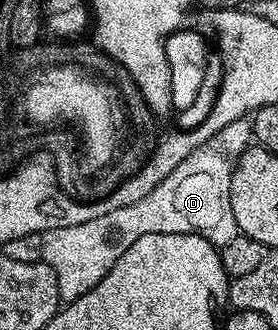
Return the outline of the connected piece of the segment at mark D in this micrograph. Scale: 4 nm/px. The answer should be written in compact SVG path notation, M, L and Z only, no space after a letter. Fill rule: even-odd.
M251 119L235 120L230 122L216 135L214 140L208 141L203 148L197 152L192 152L154 190L150 190L144 198L138 198L138 202L122 206L118 210L110 210L110 214L102 214L98 218L90 218L90 222L78 222L78 226L58 226L54 230L43 233L40 245L42 246L42 260L54 270L54 278L58 278L58 294L61 301L71 302L77 300L86 290L94 290L102 278L142 238L142 234L190 234L197 232L200 236L205 236L214 245L230 242L238 234L236 223L234 222L234 209L230 207L230 182L234 171L233 158L239 157L240 153L246 151L253 143Z

